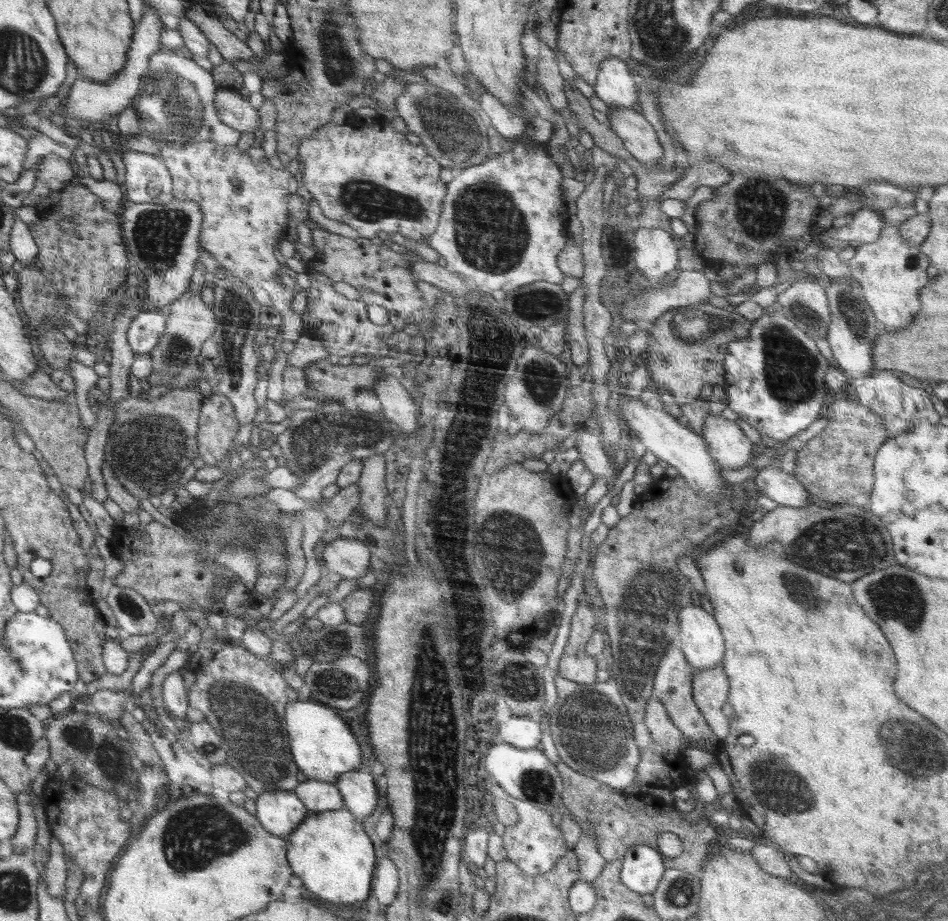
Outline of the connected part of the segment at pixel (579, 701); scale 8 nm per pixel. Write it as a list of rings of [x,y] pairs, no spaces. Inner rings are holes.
[[[556,675],[554,678],[557,691],[556,703],[549,712],[552,736],[561,761],[575,771],[602,781],[608,786],[626,790],[630,786],[640,788],[641,792],[649,792],[662,799],[668,805],[674,805],[675,797],[672,789],[636,783],[636,766],[640,760],[638,745],[633,740],[633,726],[622,704],[617,682],[614,676],[606,682],[587,685],[574,682]]]

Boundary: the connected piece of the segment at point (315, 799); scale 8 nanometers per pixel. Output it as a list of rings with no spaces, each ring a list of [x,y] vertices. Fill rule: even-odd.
[[[307,779],[293,790],[307,808],[307,814],[344,808],[344,800],[335,783]]]

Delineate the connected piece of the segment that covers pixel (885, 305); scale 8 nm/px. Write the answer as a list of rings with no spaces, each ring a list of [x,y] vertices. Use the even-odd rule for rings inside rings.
[[[885,227],[878,240],[856,247],[854,257],[847,260],[847,264],[852,278],[861,286],[881,330],[892,334],[906,328],[914,320],[922,308],[918,290],[930,282],[927,276],[930,260],[922,254],[920,246],[910,246],[906,240],[902,240],[898,227]]]

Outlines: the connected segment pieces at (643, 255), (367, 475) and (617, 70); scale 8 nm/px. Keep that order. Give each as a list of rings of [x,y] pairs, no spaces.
[[[639,227],[634,229],[634,262],[646,278],[655,278],[662,283],[665,276],[677,269],[678,255],[674,236],[660,228]]]
[[[374,455],[361,460],[362,475],[356,482],[359,485],[359,507],[362,516],[369,518],[374,525],[386,525],[387,509],[390,505],[390,496],[385,482],[385,458],[383,455]]]
[[[615,57],[602,62],[593,89],[595,95],[609,107],[632,108],[638,100],[631,67],[631,62]]]

